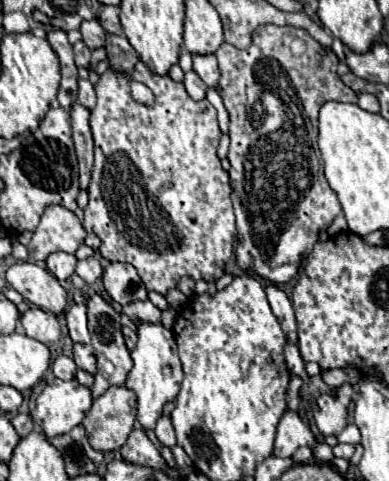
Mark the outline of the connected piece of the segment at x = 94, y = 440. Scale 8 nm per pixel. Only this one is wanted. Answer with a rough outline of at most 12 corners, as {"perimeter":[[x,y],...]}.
{"perimeter":[[125,385],[93,399],[83,419],[97,451],[119,449],[137,417]]}

